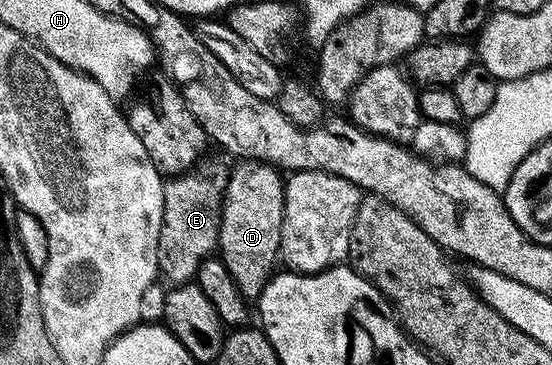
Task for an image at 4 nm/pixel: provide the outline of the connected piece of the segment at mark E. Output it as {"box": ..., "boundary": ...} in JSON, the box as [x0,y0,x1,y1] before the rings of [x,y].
{"box":[157,161,229,285],"boundary":[[[213,161],[210,165],[198,164],[187,173],[170,176],[165,181],[163,191],[163,227],[159,231],[159,255],[157,267],[160,276],[173,285],[184,285],[196,278],[201,262],[216,250],[221,222],[221,204],[225,198],[225,188],[229,182],[229,169]]]}

